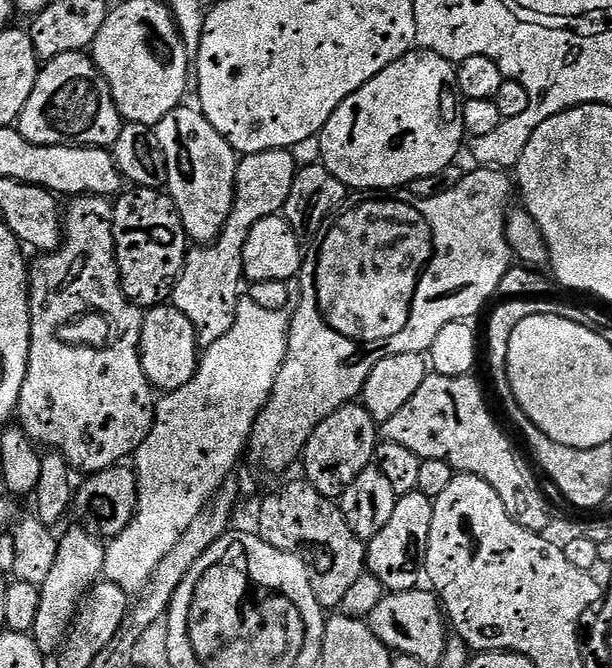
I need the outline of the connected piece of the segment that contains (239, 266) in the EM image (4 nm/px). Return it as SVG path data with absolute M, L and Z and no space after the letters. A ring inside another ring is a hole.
M286 148L249 152L237 163L236 200L232 203L232 213L226 226L211 244L196 246L189 251L170 297L172 307L182 310L182 314L190 318L201 345L213 344L218 342L218 338L230 334L230 326L234 326L242 299L240 284L245 283L242 250L246 246L246 238L250 238L250 230L254 230L262 218L277 215L283 209L286 198L290 198L290 186L294 186L297 171L293 153Z

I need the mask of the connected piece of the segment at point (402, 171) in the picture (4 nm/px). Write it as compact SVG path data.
M423 50L407 52L402 58L398 58L398 62L386 66L386 70L382 70L374 78L370 78L370 82L366 82L366 86L362 86L354 94L350 94L350 98L346 98L346 102L342 102L342 106L338 106L338 110L334 110L334 114L330 114L326 126L319 135L321 140L321 161L324 168L330 170L330 174L334 174L334 178L338 178L338 182L342 182L345 189L348 190L352 190L352 188L400 190L427 176L439 177L441 175L440 171L459 154L460 143L466 140L464 110L456 70L457 65L453 61L442 58L437 52L425 52Z

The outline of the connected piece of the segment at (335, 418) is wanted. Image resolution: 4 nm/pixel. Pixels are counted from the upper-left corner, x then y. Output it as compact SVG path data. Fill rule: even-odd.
M353 402L344 405L330 418L326 418L310 434L302 453L304 464L303 479L318 490L328 500L339 501L341 494L373 463L378 443L378 421L374 419L363 403Z

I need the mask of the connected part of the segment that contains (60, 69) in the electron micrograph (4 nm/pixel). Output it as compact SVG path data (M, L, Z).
M71 52L55 56L41 67L38 78L34 82L34 91L26 101L18 121L18 130L31 144L38 146L62 146L70 144L78 148L111 149L116 143L122 127L122 117L116 109L110 86L101 74L91 55L84 52Z

